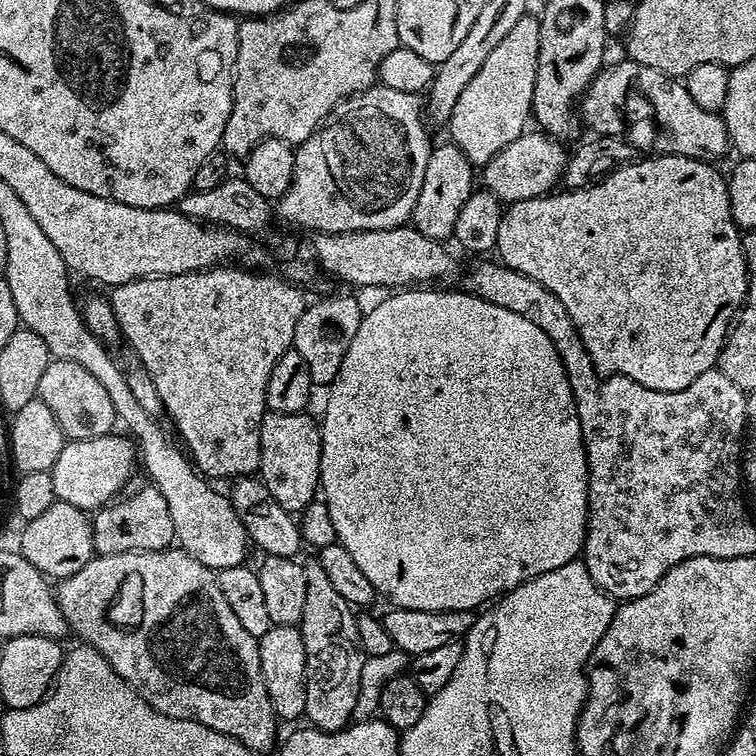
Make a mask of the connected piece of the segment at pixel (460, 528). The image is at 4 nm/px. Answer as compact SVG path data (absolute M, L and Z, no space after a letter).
M400 290L400 291L397 291L397 292L396 292L396 293L395 293L395 294L388 294L388 295L385 295L385 296L388 296L388 297L386 297L386 298L385 298L385 300L384 300L384 301L382 301L382 302L381 302L381 304L376 304L376 305L374 305L374 306L373 306L373 308L372 308L372 309L370 309L370 310L369 310L369 312L368 312L368 309L367 309L367 311L365 311L365 312L364 312L364 313L363 313L363 315L361 315L361 318L360 318L360 325L359 325L359 326L358 326L358 334L354 334L354 342L350 342L350 350L346 350L346 358L342 358L342 366L338 366L338 374L337 374L337 375L336 375L336 380L335 380L335 382L333 382L333 383L332 383L332 385L331 385L331 386L330 386L330 387L329 387L329 388L328 388L328 389L327 389L327 392L328 392L328 401L326 401L326 402L325 402L325 404L324 404L324 417L322 417L322 418L321 418L321 417L319 417L319 420L318 420L318 423L319 423L319 426L320 426L320 437L321 437L321 438L322 438L322 462L321 462L321 463L320 463L320 492L321 492L321 493L322 493L322 499L323 499L323 502L324 502L324 504L325 504L325 506L326 506L326 507L328 507L328 509L329 509L329 510L330 510L330 519L331 519L331 520L333 520L333 521L334 521L334 530L335 530L335 531L336 531L336 539L337 539L337 541L338 541L338 543L339 543L339 544L341 544L341 546L342 546L342 547L343 547L343 548L344 548L344 549L345 549L345 550L346 550L346 554L350 554L350 558L354 558L354 563L356 563L356 565L357 565L357 566L358 566L358 570L362 570L362 574L366 574L366 579L368 579L368 581L370 581L370 586L374 586L374 590L375 590L375 591L376 591L376 593L377 593L377 594L379 594L379 595L380 595L380 596L381 596L381 597L383 597L383 596L385 596L385 598L386 598L386 599L388 599L388 600L393 600L393 601L392 601L392 602L391 602L391 603L392 603L392 604L393 604L393 605L395 605L395 607L397 607L397 608L409 608L409 609L410 609L410 610L462 610L462 611L463 611L463 612L472 612L472 611L473 611L473 610L476 610L476 609L479 609L479 608L480 608L480 607L481 607L481 606L484 606L484 605L487 605L487 604L488 604L488 603L489 603L489 602L492 602L492 601L495 601L495 600L496 600L496 599L497 599L497 598L499 598L499 597L501 597L501 596L503 596L503 595L504 595L504 593L505 593L505 592L509 592L509 591L510 591L510 590L514 590L514 589L515 589L515 588L517 588L517 587L518 587L518 586L522 586L522 582L526 582L526 581L527 581L527 580L529 580L529 579L530 579L530 578L538 578L538 574L550 574L550 570L558 570L558 566L566 566L566 562L570 562L570 561L571 561L571 560L574 560L574 559L577 559L577 557L579 557L579 556L580 556L580 555L581 555L581 553L583 553L583 551L584 551L584 539L585 539L585 538L586 538L586 530L587 530L587 529L588 529L588 459L587 459L587 458L586 458L586 450L585 450L585 449L584 449L584 439L583 439L583 438L582 438L582 426L581 426L581 425L580 425L580 423L579 423L579 422L578 422L578 414L577 414L577 413L576 413L576 407L575 407L575 406L574 406L574 398L573 398L573 397L572 397L572 391L571 391L571 390L570 390L570 382L569 382L569 381L568 381L568 379L567 379L567 378L566 378L566 370L565 370L565 369L564 369L564 367L563 367L563 366L562 366L562 358L561 358L561 357L560 357L560 355L559 355L559 354L558 354L558 350L554 350L554 342L550 342L550 338L546 338L546 333L544 333L544 331L543 331L543 330L541 330L541 329L540 329L540 328L539 328L539 326L534 326L534 322L530 322L530 318L522 318L522 314L514 314L514 310L506 310L506 306L494 306L494 302L486 302L486 301L485 301L485 300L483 300L483 299L482 299L482 298L478 298L478 297L477 297L477 296L473 296L473 295L472 295L472 293L471 293L471 292L466 292L466 291L463 291L463 290L457 290L457 292L424 292L424 291L428 291L428 290Z

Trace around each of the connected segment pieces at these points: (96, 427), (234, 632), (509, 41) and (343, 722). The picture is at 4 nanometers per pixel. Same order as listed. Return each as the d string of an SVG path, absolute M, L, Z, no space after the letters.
M51 359L46 366L46 374L42 374L42 382L38 398L50 406L51 413L64 431L68 440L89 440L99 436L109 435L112 427L117 427L116 411L110 402L110 394L78 362Z
M179 546L171 548L163 548L162 550L146 550L145 552L105 552L103 554L93 555L90 562L86 562L86 566L82 566L82 570L78 570L78 574L70 574L64 580L59 581L54 588L56 594L56 601L60 607L60 613L63 614L64 619L68 621L69 629L73 633L77 632L81 636L83 643L89 648L98 650L98 654L102 654L102 658L106 658L106 662L110 662L110 666L117 672L121 678L126 681L131 688L140 697L147 702L151 708L158 710L158 714L166 714L170 718L182 718L183 720L197 720L202 726L206 726L210 730L218 730L222 734L226 734L230 738L234 738L238 742L242 742L242 746L246 746L253 754L260 754L260 752L268 752L277 743L276 740L276 724L278 725L278 717L274 706L270 702L270 694L266 694L266 682L262 678L262 662L260 661L260 641L257 637L251 636L245 628L242 627L242 622L238 622L238 617L234 615L234 610L230 610L230 605L226 603L226 597L222 595L222 590L218 590L218 582L216 581L216 572L211 568L202 566L202 562L198 562L198 558L191 556L189 552L185 552Z
M525 14L511 28L510 34L498 42L498 47L482 62L482 70L470 78L466 90L454 105L454 114L450 114L446 125L451 143L466 154L474 166L483 166L494 158L514 138L518 138L529 127L532 116L534 82L538 70L540 53L540 21L535 15Z
M319 559L303 561L306 574L306 606L298 625L306 650L304 667L304 716L313 728L338 732L348 727L356 713L358 686L362 682L362 666L366 655L356 625L353 605L338 594Z

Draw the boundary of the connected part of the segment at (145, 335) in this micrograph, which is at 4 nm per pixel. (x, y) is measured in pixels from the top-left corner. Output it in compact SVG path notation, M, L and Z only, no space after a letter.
M232 266L213 267L203 272L187 272L177 276L147 276L141 280L115 285L111 289L112 296L110 295L110 303L114 310L114 318L120 327L121 337L125 341L128 339L129 346L136 351L135 359L143 364L153 379L158 397L164 403L167 419L172 419L172 424L180 435L179 443L186 449L193 465L208 478L213 478L212 476L239 478L259 473L260 423L268 407L266 382L270 382L270 370L274 370L274 362L278 362L278 358L282 358L282 354L292 348L294 326L298 326L298 318L302 318L306 307L303 290L295 288L290 281L283 280L280 276L259 276L256 272L243 272L240 268L228 267Z

